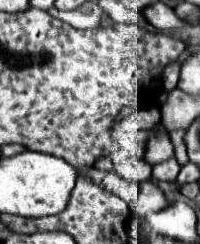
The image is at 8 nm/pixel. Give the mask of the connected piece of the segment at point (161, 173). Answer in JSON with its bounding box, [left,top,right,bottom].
[152,158,180,182]

